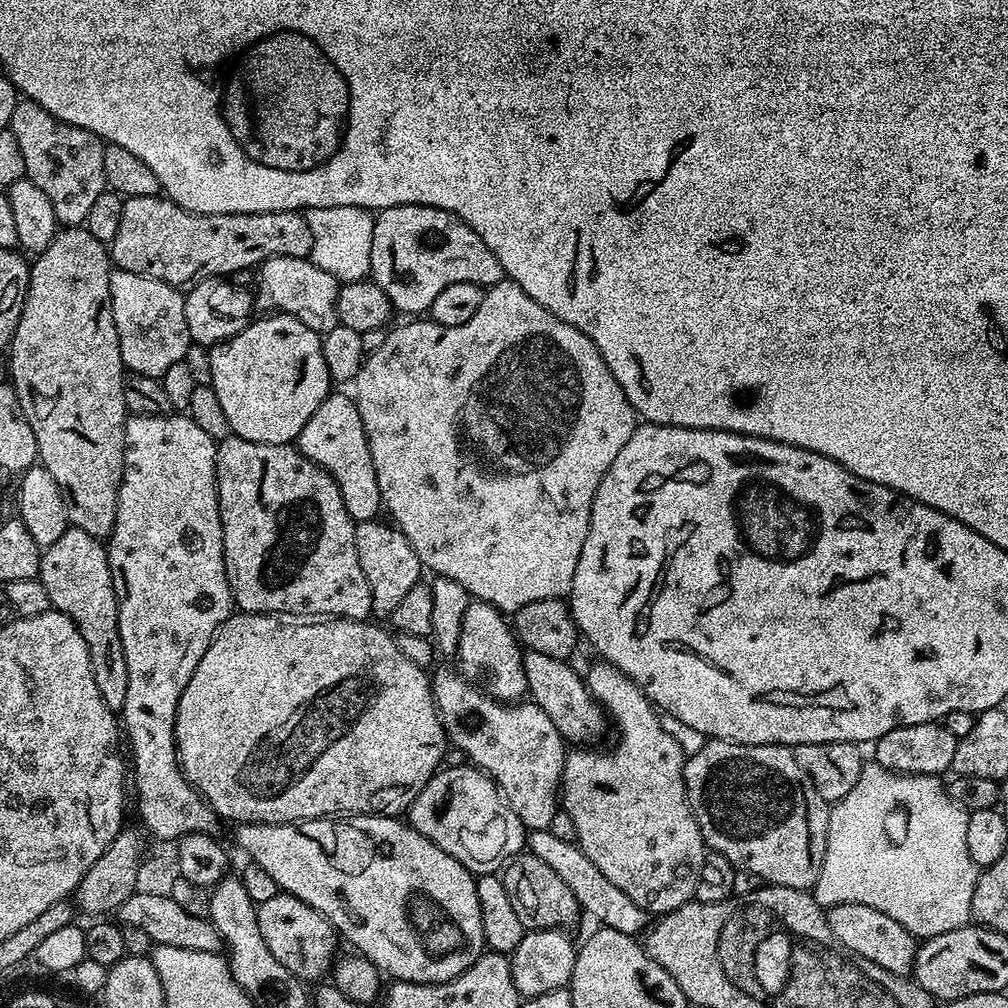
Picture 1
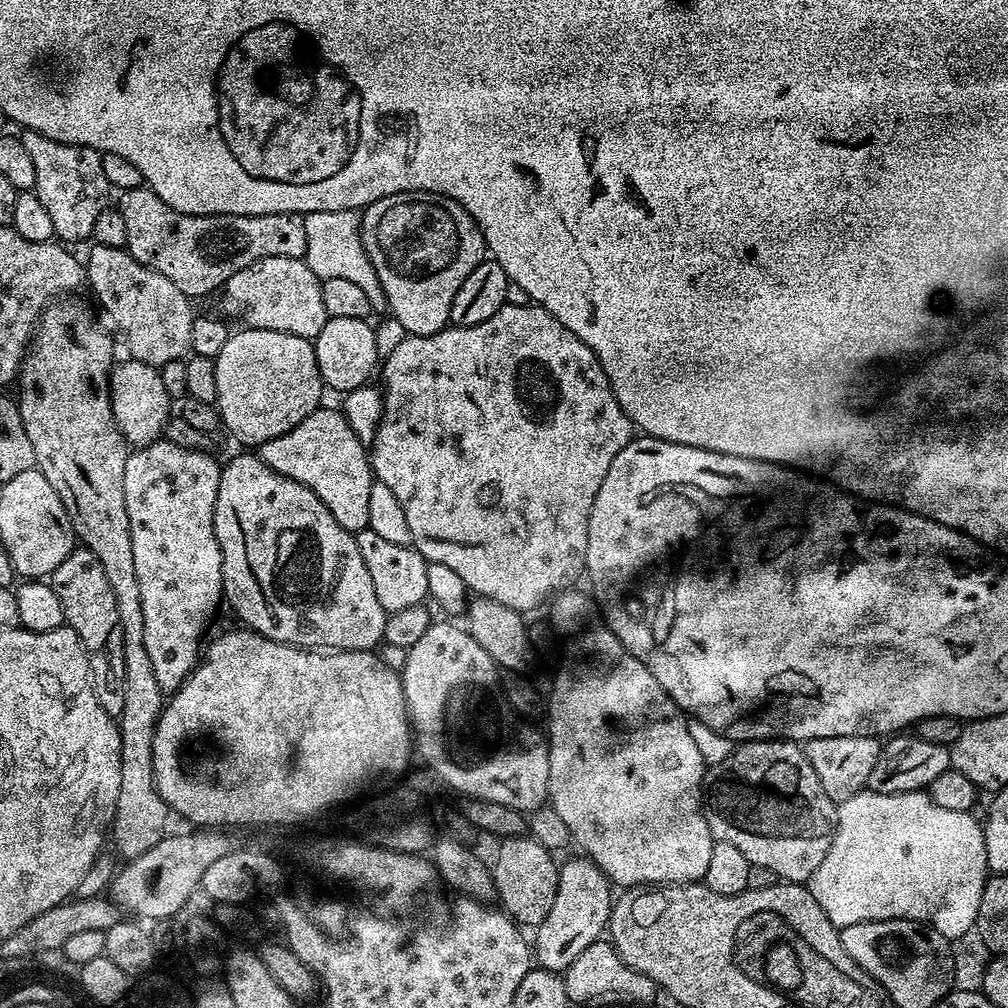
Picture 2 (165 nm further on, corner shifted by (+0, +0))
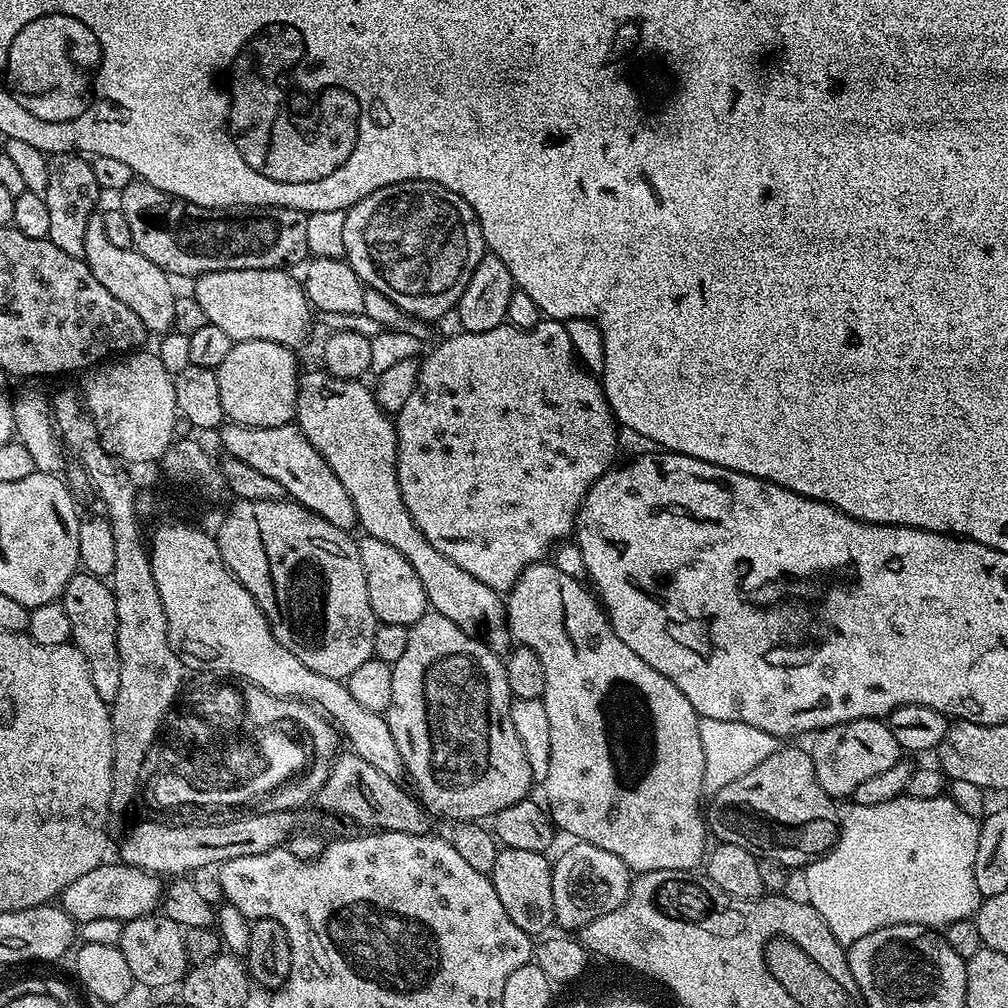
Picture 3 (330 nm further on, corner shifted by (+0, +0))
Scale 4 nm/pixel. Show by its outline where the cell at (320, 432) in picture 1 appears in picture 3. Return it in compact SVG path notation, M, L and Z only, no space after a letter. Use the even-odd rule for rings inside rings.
M225 423L219 429L220 444L227 455L233 456L238 462L246 462L246 466L254 466L262 474L274 478L274 482L283 486L285 493L304 508L309 508L314 514L326 518L334 526L345 530L357 527L354 502L346 494L346 488L328 463L314 450L314 446L302 434L295 423L269 428L255 428L245 424Z

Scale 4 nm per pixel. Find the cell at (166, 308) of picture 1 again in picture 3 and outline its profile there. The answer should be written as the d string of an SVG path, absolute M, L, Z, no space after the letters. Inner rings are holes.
M93 214L90 222L86 222L86 250L83 260L90 266L94 278L118 298L118 302L123 302L138 314L142 320L142 326L149 333L158 332L164 334L172 328L174 322L174 302L176 301L177 289L172 289L173 277L167 272L163 272L150 258L146 258L135 248L123 248L114 246L106 239L106 230L102 230L102 215Z

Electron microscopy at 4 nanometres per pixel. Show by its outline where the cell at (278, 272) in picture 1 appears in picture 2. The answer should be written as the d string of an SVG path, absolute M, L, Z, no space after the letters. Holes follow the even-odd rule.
M262 258L246 266L246 270L238 270L234 278L226 281L222 289L223 296L229 314L237 316L241 325L250 328L278 330L314 341L329 319L326 305L322 303L320 279L302 258Z

